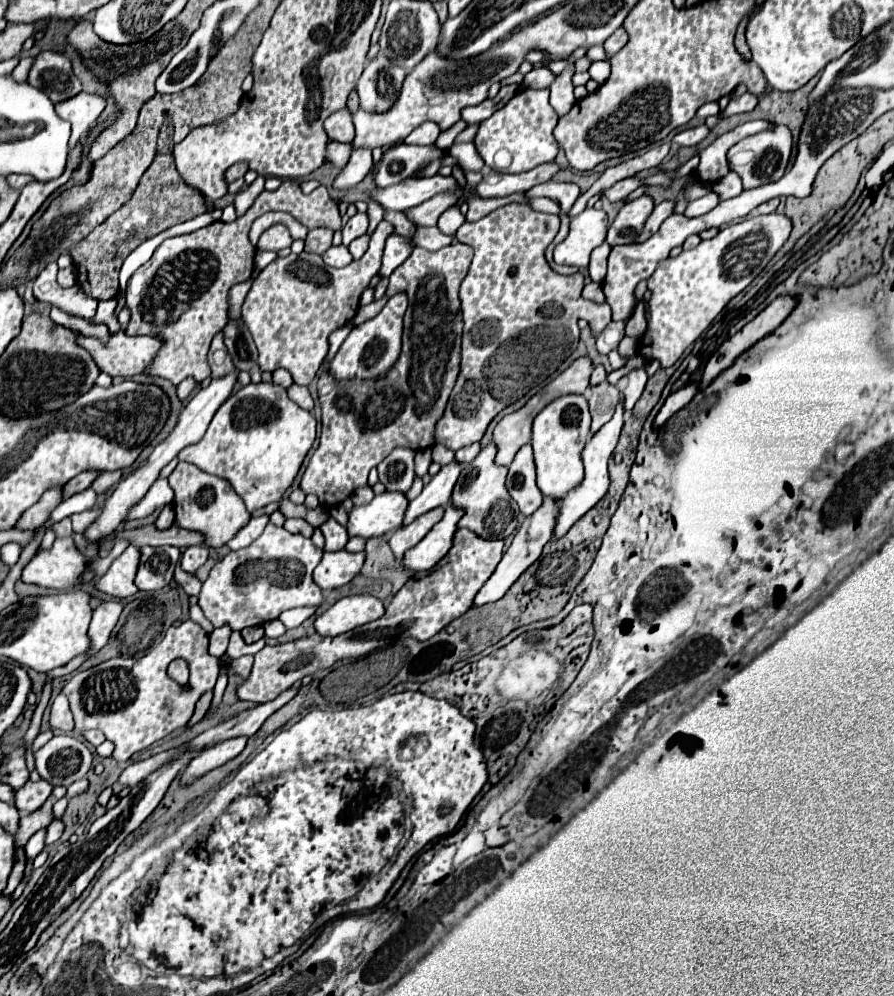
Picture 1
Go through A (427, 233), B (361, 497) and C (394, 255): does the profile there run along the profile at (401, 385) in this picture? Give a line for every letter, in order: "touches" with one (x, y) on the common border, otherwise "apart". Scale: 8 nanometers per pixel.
A: touches (435, 250)
B: touches (357, 488)
C: touches (401, 262)

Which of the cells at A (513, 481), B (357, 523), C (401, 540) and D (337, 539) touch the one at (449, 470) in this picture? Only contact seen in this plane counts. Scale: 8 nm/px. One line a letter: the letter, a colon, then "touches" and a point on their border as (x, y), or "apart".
A: apart
B: touches (405, 512)
C: touches (423, 514)
D: apart

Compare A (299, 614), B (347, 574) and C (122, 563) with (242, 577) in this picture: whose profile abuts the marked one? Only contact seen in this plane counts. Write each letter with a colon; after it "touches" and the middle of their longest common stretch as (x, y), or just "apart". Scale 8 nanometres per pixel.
A: touches (295, 608)
B: touches (312, 573)
C: apart

